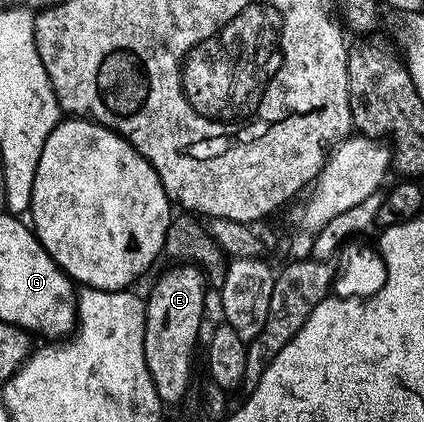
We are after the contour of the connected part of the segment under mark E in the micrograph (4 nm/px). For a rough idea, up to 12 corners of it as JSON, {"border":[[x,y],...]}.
{"border":[[172,265],[144,309],[144,356],[161,404],[192,383],[204,319],[199,267]]}

